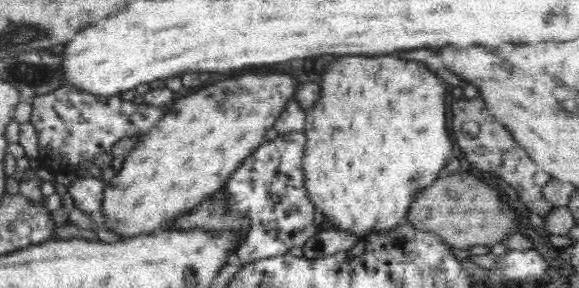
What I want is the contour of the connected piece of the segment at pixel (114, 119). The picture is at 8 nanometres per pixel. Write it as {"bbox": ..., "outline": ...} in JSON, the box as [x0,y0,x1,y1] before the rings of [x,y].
{"bbox":[30,85,169,168],"outline":[[[70,85],[50,94],[35,97],[32,100],[32,107],[30,123],[37,131],[42,155],[40,163],[45,168],[50,163],[75,167],[84,161],[95,161],[96,157],[108,154],[110,148],[121,139],[148,133],[164,114],[169,112],[169,106],[136,104],[125,101],[118,95],[99,97]]]}

